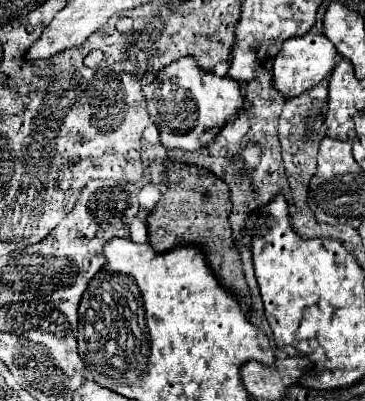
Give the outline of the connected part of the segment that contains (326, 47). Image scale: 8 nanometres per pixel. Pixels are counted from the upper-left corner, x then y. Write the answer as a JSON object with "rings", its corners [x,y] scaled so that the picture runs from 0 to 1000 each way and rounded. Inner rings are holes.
{"rings":[[[841,82],[830,92],[797,92],[775,107],[764,137],[748,152],[748,217],[781,242],[814,242],[879,207],[923,162],[923,122],[885,87]]]}

